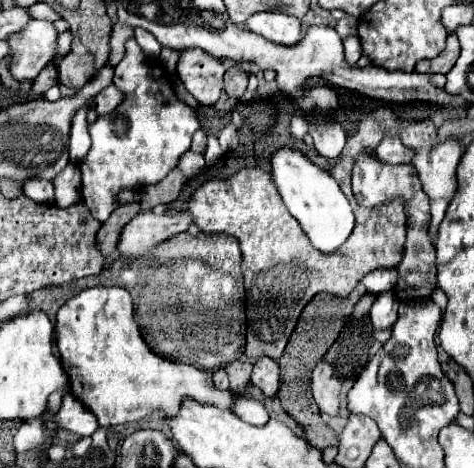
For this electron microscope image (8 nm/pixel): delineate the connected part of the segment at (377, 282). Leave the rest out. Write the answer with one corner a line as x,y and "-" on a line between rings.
377,269
377,271
371,271
369,275
365,275
363,285
367,287
369,293
379,295
383,291
393,291
395,279
397,279
395,269

